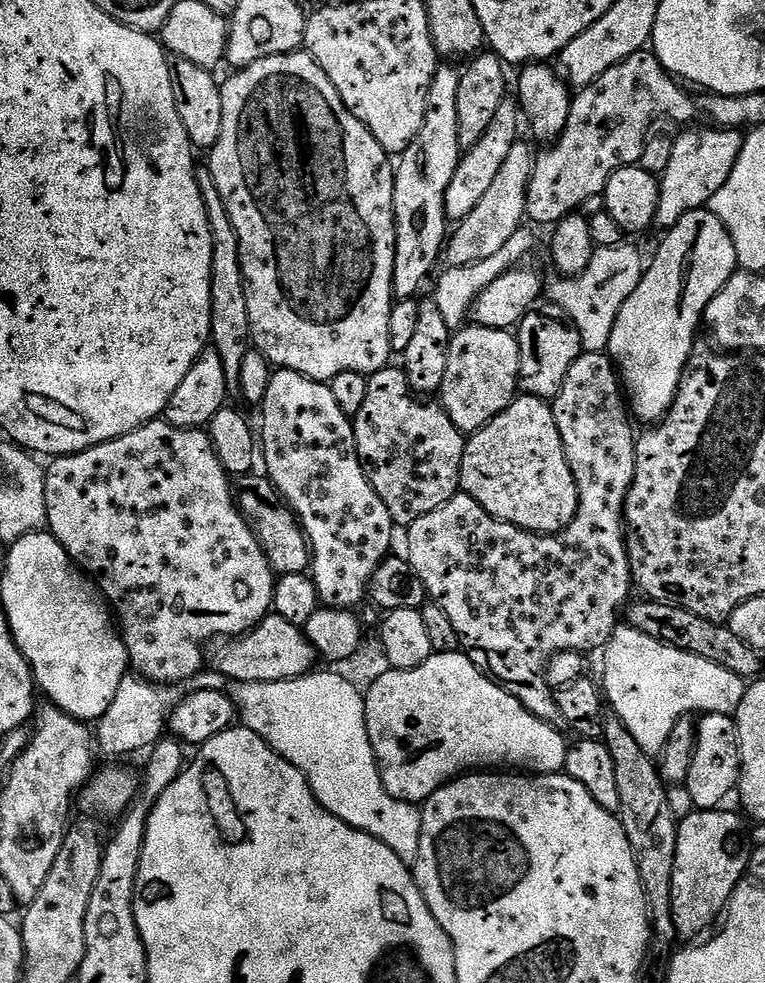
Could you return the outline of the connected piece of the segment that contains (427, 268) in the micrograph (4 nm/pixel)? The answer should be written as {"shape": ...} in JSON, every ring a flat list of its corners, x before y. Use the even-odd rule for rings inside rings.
{"shape":[[444,62,437,67,426,94,426,118,422,118,422,130,418,130,418,138,410,142,394,168,396,249,392,291,399,300,413,299,424,280,433,275,432,270,439,258,441,260,450,235,446,189,450,186,450,178,454,178,454,170,458,170,462,149,458,142,458,82,461,69,451,68,448,64,451,63]]}

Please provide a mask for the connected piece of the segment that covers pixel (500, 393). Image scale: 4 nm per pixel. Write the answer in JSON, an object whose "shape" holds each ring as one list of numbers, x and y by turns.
{"shape":[[464,326,453,335,448,347,446,362,446,378,442,378,442,386,438,393,438,403,445,414,465,434,477,432,484,428,498,414,502,414,518,395,520,383,520,341,509,329,494,330,493,328,478,328]]}

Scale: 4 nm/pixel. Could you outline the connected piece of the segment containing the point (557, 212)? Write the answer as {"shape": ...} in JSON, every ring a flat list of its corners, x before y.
{"shape":[[651,50,630,54,630,58,618,62,618,66,610,66,610,70,602,74,602,78,579,89,572,97,566,130,562,130,556,144,545,147,536,157,526,198,527,219,536,224,555,226,568,215,583,209,587,200,592,200,595,196,596,199,603,197,608,179,618,169,639,165,644,144,653,131,652,119,656,115,669,116,679,126,691,125,697,119,696,100,687,90,689,91,683,83,677,82,672,73,660,65,659,58]]}

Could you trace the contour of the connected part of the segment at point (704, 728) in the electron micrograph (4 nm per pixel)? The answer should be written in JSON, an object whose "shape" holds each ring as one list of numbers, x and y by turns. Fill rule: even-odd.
{"shape":[[709,712,699,717,696,725,694,762,686,787,690,790,692,807,696,810,716,810,728,795,737,791,740,783,740,739,735,719,723,712]]}

